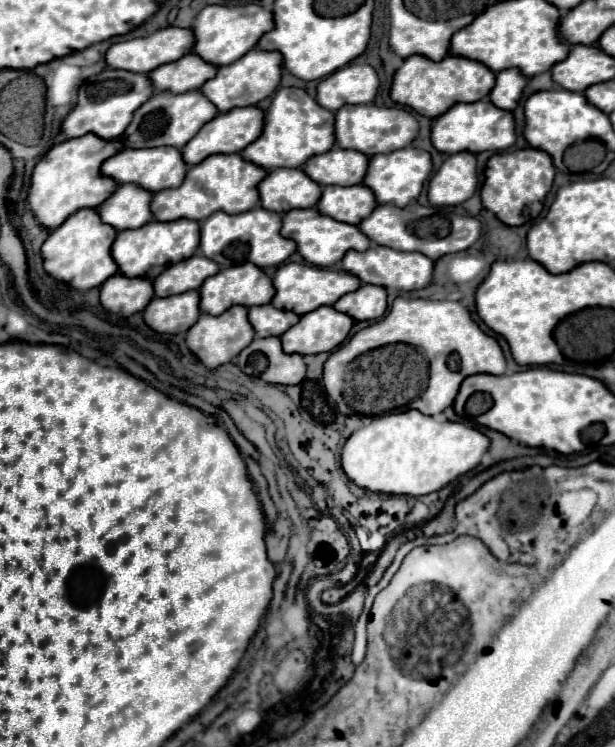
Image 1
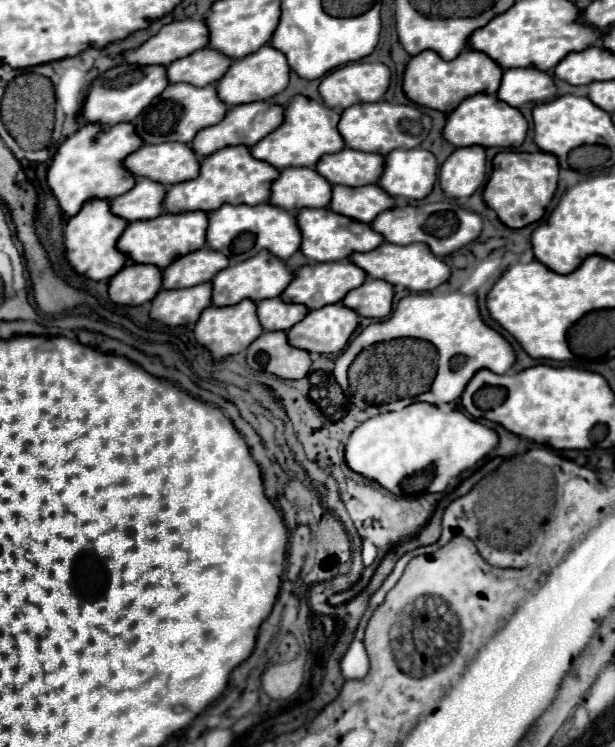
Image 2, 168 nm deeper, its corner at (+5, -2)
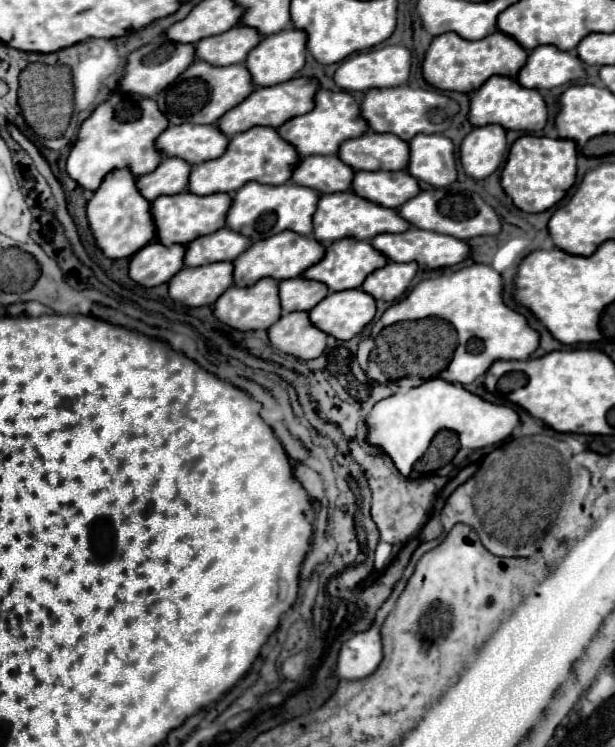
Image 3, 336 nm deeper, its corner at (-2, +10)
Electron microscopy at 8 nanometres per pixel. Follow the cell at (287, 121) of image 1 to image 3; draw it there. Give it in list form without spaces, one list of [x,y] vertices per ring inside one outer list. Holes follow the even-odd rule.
[[[318,90],[316,106],[312,112],[304,116],[296,116],[278,128],[280,136],[288,140],[302,158],[310,154],[338,154],[338,148],[344,140],[358,138],[366,130],[368,130],[368,122],[360,114],[360,104],[354,100],[350,92],[344,92],[344,90],[342,92]]]

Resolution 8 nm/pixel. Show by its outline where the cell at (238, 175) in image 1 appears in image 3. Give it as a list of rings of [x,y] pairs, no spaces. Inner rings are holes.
[[[254,126],[230,138],[228,150],[220,158],[192,166],[190,192],[200,196],[214,194],[214,192],[236,192],[246,182],[252,182],[252,180],[260,184],[286,184],[292,178],[292,172],[298,162],[300,162],[300,156],[296,148],[292,148],[292,144],[288,144],[286,140],[280,140],[280,134],[276,132],[276,128]]]

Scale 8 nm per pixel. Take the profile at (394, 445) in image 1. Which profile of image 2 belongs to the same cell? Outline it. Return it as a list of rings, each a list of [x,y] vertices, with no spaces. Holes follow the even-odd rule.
[[[412,400],[399,412],[385,412],[357,426],[345,446],[349,468],[367,480],[375,480],[397,496],[443,492],[451,478],[473,468],[497,446],[497,434],[469,420],[459,410],[439,408]]]

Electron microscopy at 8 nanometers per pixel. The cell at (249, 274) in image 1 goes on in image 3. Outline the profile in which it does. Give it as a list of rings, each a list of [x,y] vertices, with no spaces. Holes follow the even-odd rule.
[[[280,232],[276,236],[254,242],[246,252],[242,252],[234,260],[234,284],[236,286],[252,286],[260,278],[266,278],[266,276],[276,278],[276,280],[296,278],[296,276],[300,276],[300,272],[306,272],[312,264],[320,262],[322,256],[324,256],[322,242],[318,242],[314,238],[300,236],[296,232]]]

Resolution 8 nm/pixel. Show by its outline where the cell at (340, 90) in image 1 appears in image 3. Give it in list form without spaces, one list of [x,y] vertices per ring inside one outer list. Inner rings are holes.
[[[384,46],[368,52],[358,52],[342,62],[342,66],[334,74],[334,82],[344,90],[370,90],[370,88],[388,88],[400,86],[408,80],[412,66],[412,52],[404,46]]]

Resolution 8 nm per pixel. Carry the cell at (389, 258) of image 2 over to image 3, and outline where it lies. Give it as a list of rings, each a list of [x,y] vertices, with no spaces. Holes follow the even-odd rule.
[[[410,228],[402,234],[380,234],[372,240],[374,248],[380,250],[384,256],[388,256],[394,262],[418,262],[424,270],[436,270],[460,264],[470,256],[470,246],[464,240],[456,240],[454,236],[422,230],[422,228]]]

